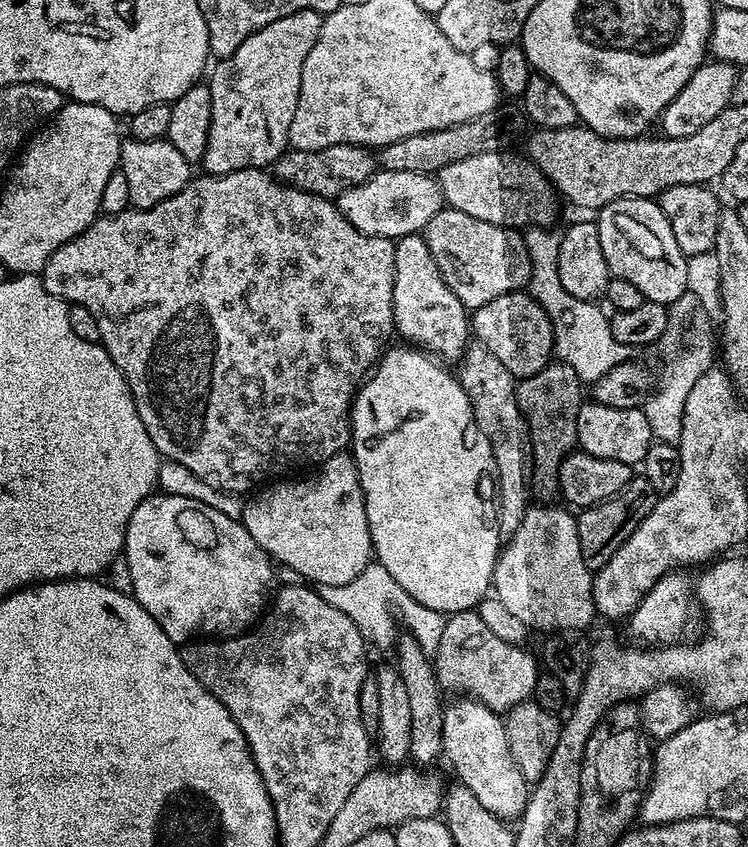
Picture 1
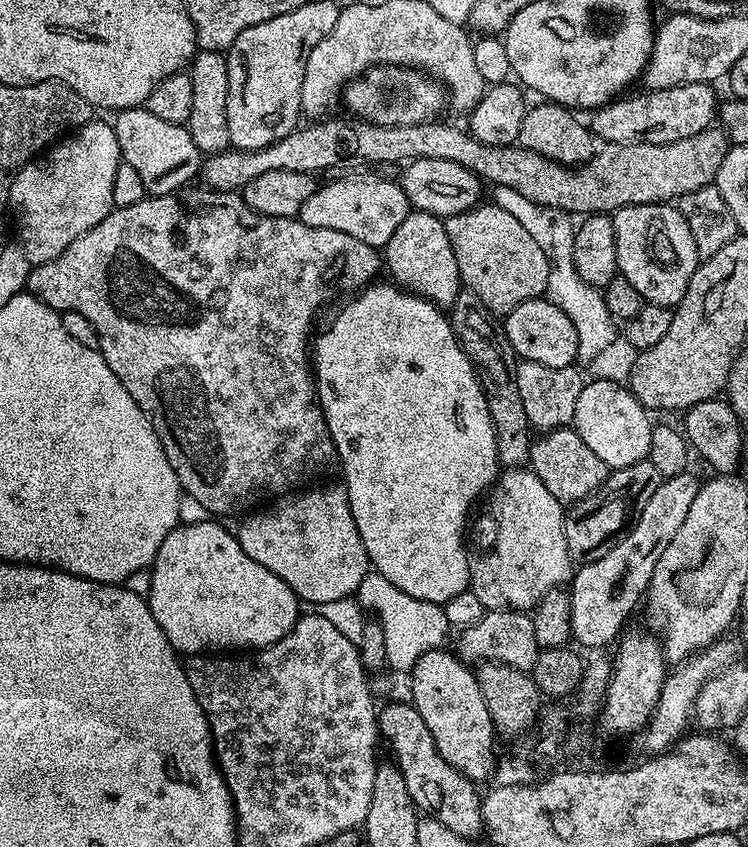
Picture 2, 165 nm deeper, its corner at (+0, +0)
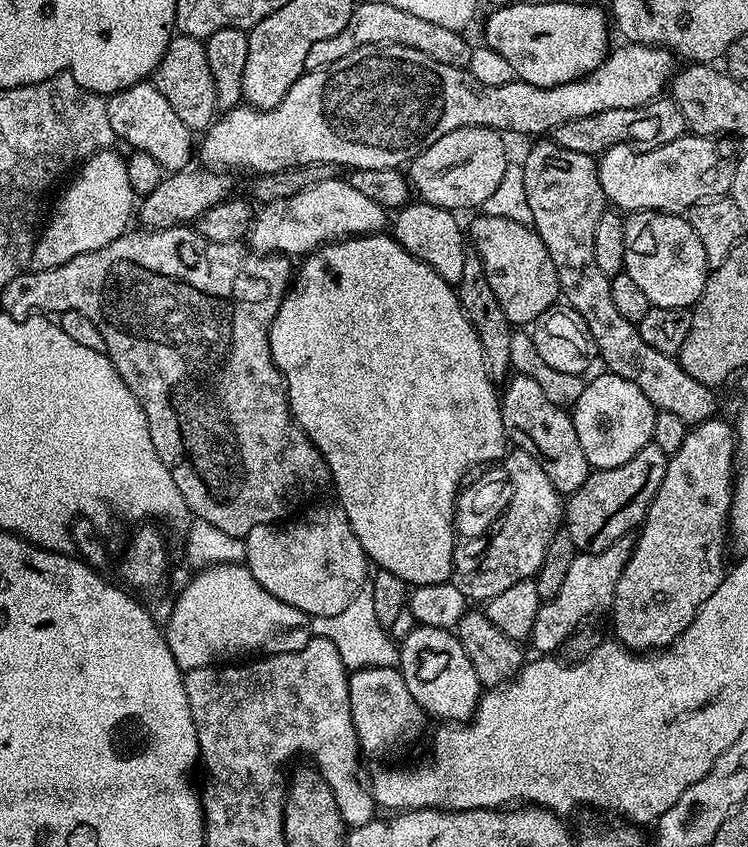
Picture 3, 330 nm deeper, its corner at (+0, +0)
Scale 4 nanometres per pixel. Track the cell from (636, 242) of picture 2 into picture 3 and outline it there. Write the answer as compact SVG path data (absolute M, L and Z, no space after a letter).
M633 212L624 221L624 229L626 230L626 258L624 259L624 271L630 274L630 278L634 278L634 282L642 291L646 293L646 298L650 298L650 302L658 308L687 308L691 309L696 301L700 299L704 284L708 280L710 267L706 258L706 251L703 250L702 241L695 233L694 226L683 215L674 212Z

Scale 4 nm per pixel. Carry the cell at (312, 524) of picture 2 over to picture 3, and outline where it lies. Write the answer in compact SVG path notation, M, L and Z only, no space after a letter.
M331 503L324 504L321 508L309 507L299 518L292 518L287 522L254 526L254 530L250 530L250 534L243 537L244 560L250 574L254 574L259 584L270 590L270 594L274 594L274 598L302 610L310 618L339 614L370 576L368 555L362 550L339 503Z

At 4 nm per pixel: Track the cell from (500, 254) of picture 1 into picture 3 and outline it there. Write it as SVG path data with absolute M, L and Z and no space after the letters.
M483 214L476 215L472 225L467 225L466 232L470 237L471 247L482 258L482 266L486 270L486 282L490 282L490 290L494 290L494 298L498 298L502 314L506 314L506 318L513 326L531 326L543 312L553 308L561 299L554 262L550 262L550 254L535 228L522 222L514 222L505 216L494 218Z

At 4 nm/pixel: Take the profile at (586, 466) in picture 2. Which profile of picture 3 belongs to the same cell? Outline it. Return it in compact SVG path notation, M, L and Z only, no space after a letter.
M516 374L503 385L500 413L505 437L515 447L526 450L526 454L530 454L530 458L534 458L538 466L546 470L546 478L554 482L561 494L574 493L582 482L586 482L590 465L586 454L582 454L578 430L574 430L571 415L565 409L554 406L534 378Z

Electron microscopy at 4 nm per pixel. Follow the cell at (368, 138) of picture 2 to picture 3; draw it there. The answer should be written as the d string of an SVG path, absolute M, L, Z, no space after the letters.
M207 166L189 167L183 172L173 172L165 175L164 181L158 186L158 190L150 190L148 196L143 197L138 204L138 220L141 220L143 227L148 230L159 230L161 228L179 228L191 225L210 206L218 206L218 202L229 199L233 195L232 180L227 171L213 170Z

